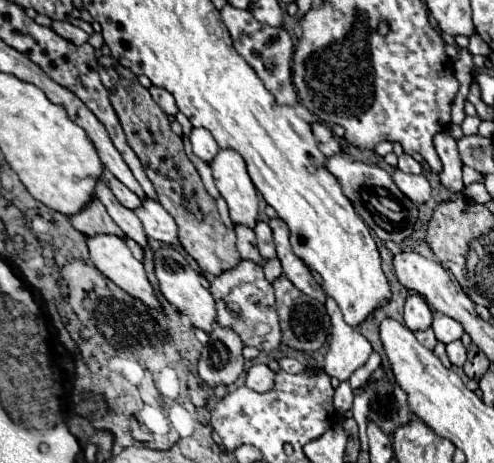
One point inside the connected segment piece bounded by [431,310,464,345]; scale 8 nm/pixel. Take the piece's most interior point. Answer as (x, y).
(447, 330)

